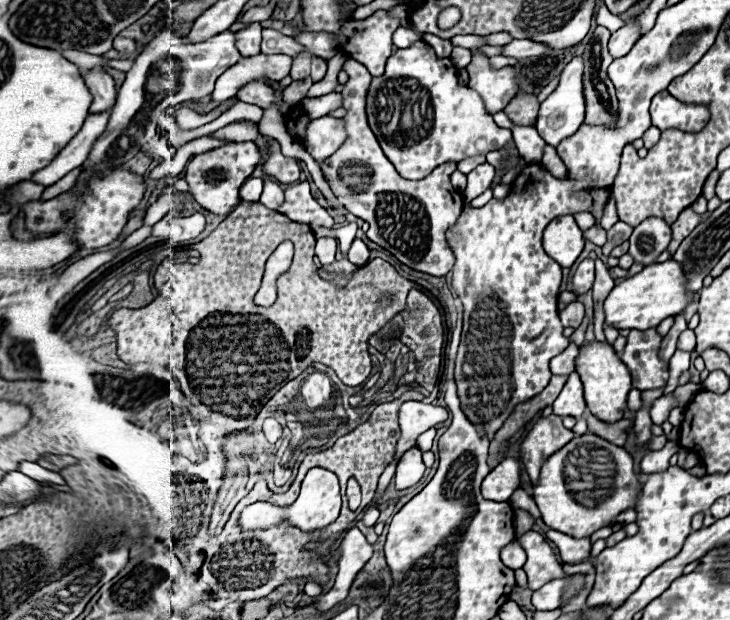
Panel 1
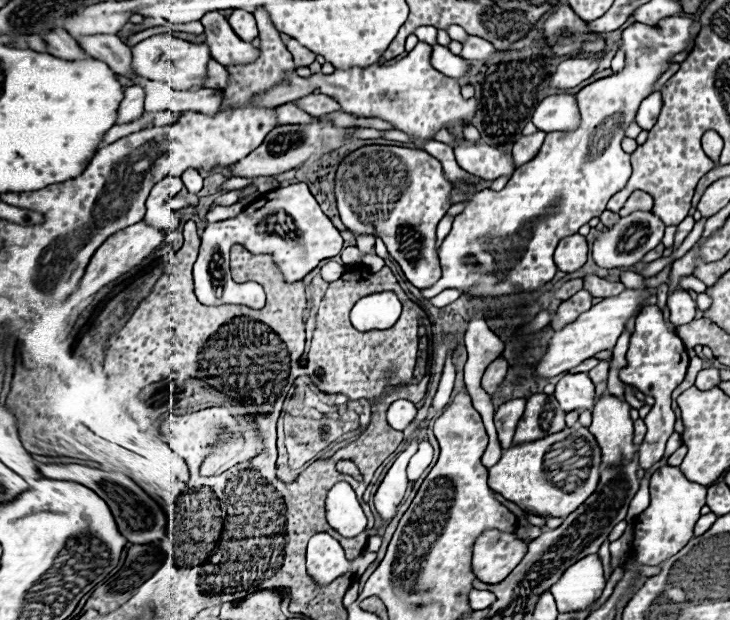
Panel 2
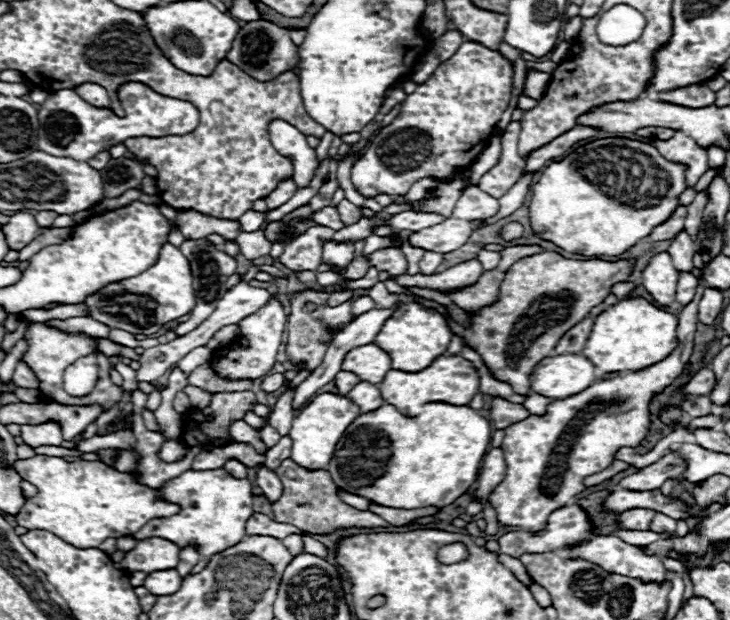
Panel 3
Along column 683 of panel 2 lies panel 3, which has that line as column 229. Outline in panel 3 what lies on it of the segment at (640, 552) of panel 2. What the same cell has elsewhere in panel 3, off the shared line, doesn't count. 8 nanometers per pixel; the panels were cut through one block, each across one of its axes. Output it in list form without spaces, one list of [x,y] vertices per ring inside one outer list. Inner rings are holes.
[[[224,468],[186,470],[180,476],[162,484],[160,492],[162,492],[162,500],[174,500],[174,504],[180,506],[180,512],[168,518],[150,520],[150,524],[146,524],[134,536],[136,540],[164,538],[178,544],[180,548],[184,548],[186,544],[196,544],[198,554],[202,558],[210,558],[248,536],[246,522],[254,514],[252,508],[254,490],[248,478],[234,478]]]

